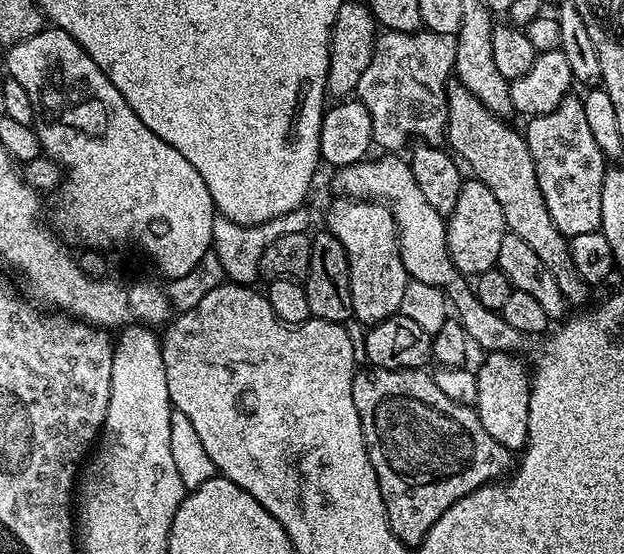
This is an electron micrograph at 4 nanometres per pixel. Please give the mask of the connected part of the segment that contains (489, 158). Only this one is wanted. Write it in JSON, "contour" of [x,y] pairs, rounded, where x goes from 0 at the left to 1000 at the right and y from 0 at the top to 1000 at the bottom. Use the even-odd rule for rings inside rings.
{"contour":[[[732,144],[721,146],[713,164],[713,182],[713,249],[718,269],[744,294],[748,307],[752,298],[752,307],[758,312],[753,316],[763,327],[787,339],[787,354],[793,354],[793,361],[800,361],[800,375],[806,375],[811,417],[851,440],[857,462],[864,462],[864,469],[877,477],[877,491],[889,498],[889,513],[896,513],[907,547],[913,554],[925,552],[918,556],[936,554],[942,547],[938,543],[947,531],[947,518],[933,505],[928,491],[921,491],[921,477],[915,477],[912,430],[899,422],[896,412],[889,412],[889,401],[877,383],[877,368],[870,361],[870,347],[864,347],[857,296],[851,289],[840,240],[833,233],[821,235],[808,211],[788,206]]]}

